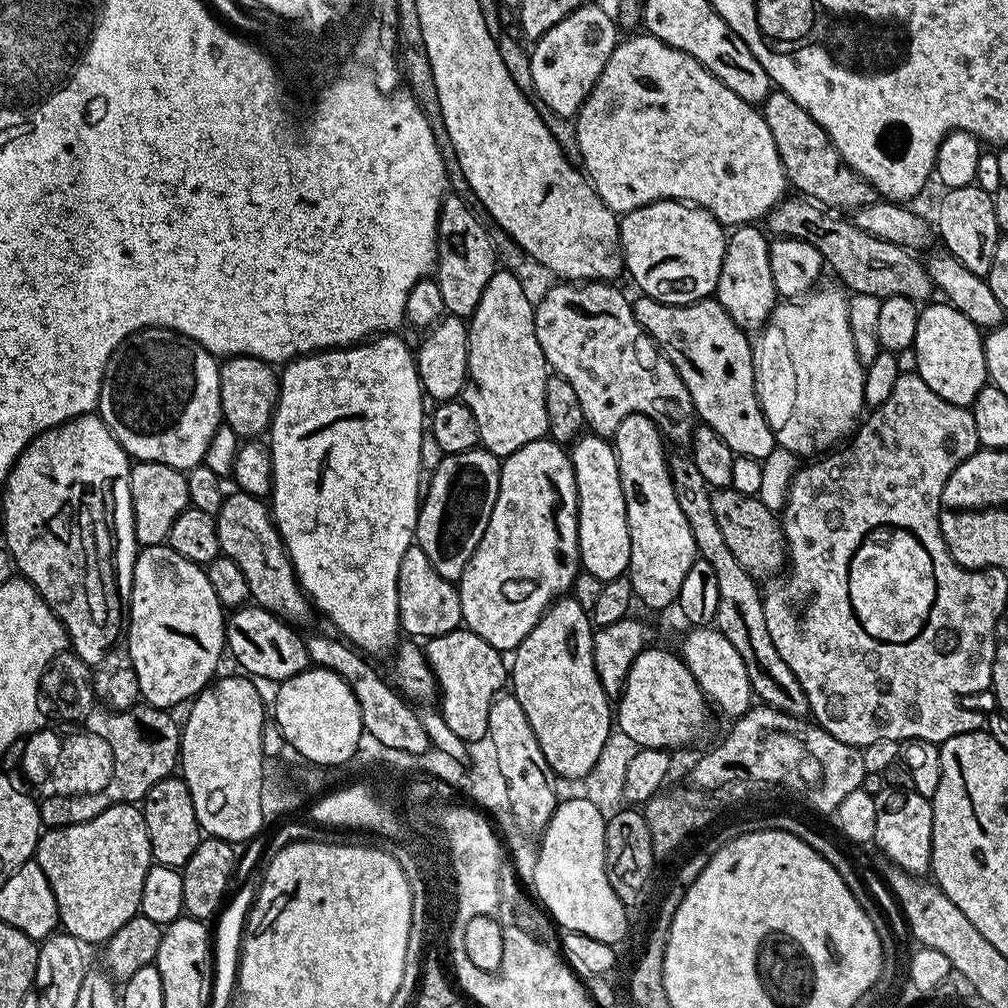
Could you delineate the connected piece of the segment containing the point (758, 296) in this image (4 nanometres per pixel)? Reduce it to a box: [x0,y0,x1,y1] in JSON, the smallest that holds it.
[714,223,778,330]

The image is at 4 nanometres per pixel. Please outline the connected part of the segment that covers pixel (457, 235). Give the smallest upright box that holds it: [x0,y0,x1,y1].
[434,195,498,317]

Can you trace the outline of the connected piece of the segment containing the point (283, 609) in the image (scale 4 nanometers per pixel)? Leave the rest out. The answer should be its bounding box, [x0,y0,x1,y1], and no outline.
[216,490,314,626]

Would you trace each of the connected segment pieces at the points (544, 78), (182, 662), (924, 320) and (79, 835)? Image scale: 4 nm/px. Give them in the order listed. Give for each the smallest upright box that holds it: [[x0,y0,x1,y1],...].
[[530,2,618,117],[126,543,226,710],[914,302,989,407],[34,803,154,946]]

